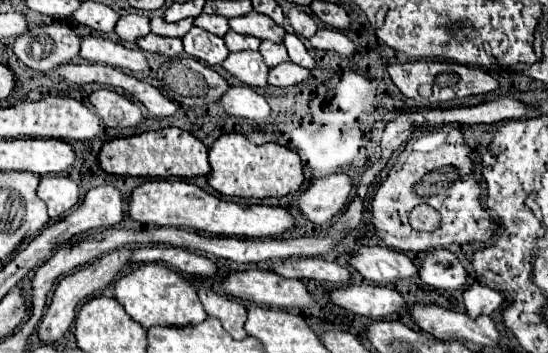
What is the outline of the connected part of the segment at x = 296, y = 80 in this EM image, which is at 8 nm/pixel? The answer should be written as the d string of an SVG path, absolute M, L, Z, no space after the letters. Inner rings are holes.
M284 62L274 68L270 68L270 84L278 88L288 88L304 82L310 76L310 70L294 64L294 62Z

